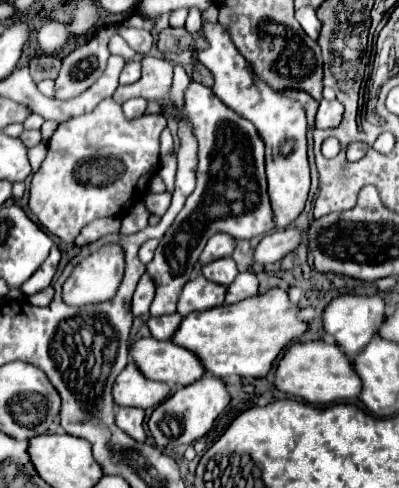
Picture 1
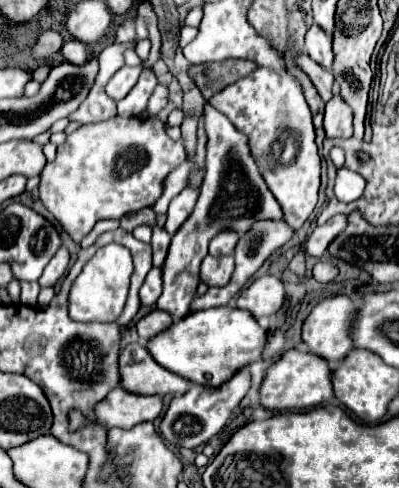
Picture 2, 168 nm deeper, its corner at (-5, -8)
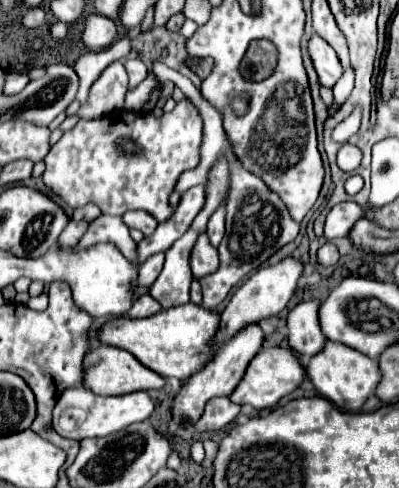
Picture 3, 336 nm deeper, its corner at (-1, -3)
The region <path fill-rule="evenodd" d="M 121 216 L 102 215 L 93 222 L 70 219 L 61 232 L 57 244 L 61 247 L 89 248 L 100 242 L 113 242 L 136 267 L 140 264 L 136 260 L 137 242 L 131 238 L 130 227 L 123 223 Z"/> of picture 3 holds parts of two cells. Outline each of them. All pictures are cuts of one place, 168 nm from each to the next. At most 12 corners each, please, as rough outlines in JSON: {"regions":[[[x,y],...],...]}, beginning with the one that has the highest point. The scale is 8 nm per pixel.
{"regions":[[[102,215],[90,222],[75,247],[113,242],[139,268],[137,242],[121,216]],[[70,219],[57,244],[73,247],[88,231],[90,222]]]}

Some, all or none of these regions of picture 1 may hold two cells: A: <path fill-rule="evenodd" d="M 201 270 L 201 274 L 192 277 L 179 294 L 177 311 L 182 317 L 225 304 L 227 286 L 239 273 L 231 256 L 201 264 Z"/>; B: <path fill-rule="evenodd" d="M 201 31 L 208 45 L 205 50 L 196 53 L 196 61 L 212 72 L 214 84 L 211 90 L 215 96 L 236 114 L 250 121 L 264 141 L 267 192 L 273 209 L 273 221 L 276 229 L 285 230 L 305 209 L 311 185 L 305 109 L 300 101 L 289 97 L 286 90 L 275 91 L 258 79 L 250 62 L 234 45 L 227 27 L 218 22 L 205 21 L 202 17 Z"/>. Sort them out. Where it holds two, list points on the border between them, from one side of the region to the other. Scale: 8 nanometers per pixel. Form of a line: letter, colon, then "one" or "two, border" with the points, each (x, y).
A: two, border (200, 274), (206, 279), (223, 284), (226, 287)
B: one

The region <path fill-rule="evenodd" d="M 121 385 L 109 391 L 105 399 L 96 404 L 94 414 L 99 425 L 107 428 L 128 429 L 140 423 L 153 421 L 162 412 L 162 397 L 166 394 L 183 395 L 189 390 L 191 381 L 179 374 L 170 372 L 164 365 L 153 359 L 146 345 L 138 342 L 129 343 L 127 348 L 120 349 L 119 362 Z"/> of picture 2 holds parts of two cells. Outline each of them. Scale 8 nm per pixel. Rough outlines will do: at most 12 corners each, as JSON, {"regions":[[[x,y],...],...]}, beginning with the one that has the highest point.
{"regions":[[[146,345],[120,349],[121,387],[179,396],[191,381],[156,362]],[[119,385],[96,404],[99,425],[128,429],[161,414],[159,395]]]}

